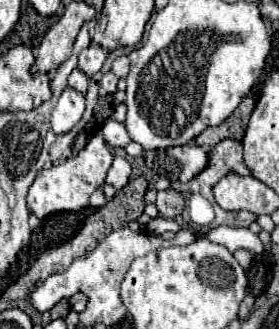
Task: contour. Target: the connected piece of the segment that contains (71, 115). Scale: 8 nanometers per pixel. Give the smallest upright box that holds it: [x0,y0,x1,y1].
[50,86,84,134]

